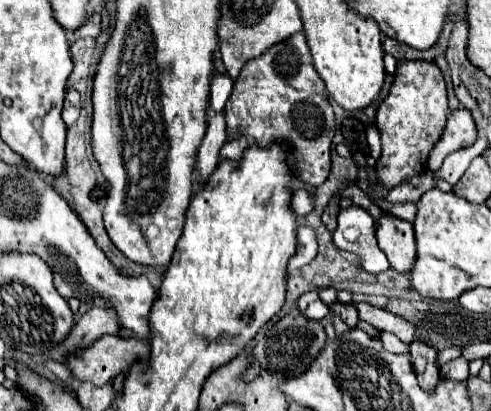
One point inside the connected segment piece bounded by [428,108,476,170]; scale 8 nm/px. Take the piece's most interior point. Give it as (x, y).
(460, 131)

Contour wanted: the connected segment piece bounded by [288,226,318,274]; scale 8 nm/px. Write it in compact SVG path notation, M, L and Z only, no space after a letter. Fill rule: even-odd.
M300 226L298 228L298 250L288 262L288 272L296 270L296 274L298 274L304 264L308 264L316 258L316 254L318 254L316 232L310 226Z

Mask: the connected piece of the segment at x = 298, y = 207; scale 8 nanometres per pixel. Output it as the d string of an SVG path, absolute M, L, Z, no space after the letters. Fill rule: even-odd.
M300 186L294 194L296 196L292 198L292 208L298 214L298 218L304 218L308 212L314 210L314 194L310 190L306 190L304 186Z

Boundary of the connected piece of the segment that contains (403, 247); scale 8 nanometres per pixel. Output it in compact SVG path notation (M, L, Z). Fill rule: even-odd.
M382 214L376 226L378 246L396 272L408 274L416 260L414 226L392 214Z

